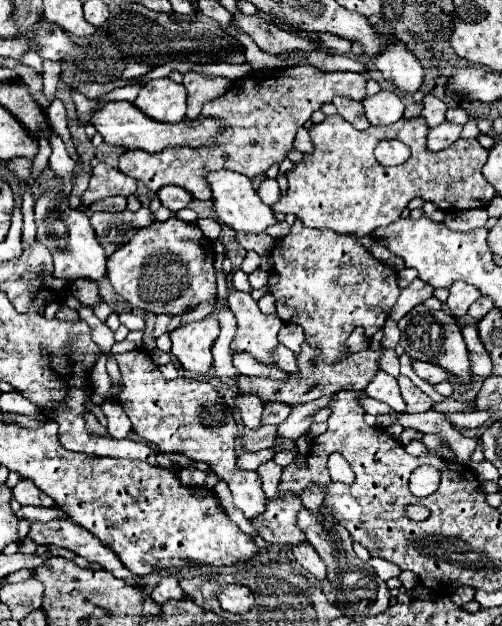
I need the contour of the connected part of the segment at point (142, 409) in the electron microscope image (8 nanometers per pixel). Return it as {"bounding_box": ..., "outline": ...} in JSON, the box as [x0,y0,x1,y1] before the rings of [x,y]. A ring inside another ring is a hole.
{"bounding_box":[115,350,267,518],"outline":[[[145,350],[115,354],[115,358],[121,370],[121,384],[117,386],[115,400],[125,408],[133,422],[133,430],[145,442],[153,444],[157,452],[183,454],[193,462],[205,462],[211,472],[231,486],[233,504],[243,510],[245,518],[261,514],[267,504],[261,480],[255,472],[243,472],[235,466],[235,440],[239,436],[239,428],[233,418],[233,410],[225,404],[215,386],[203,378],[167,380]]]}

